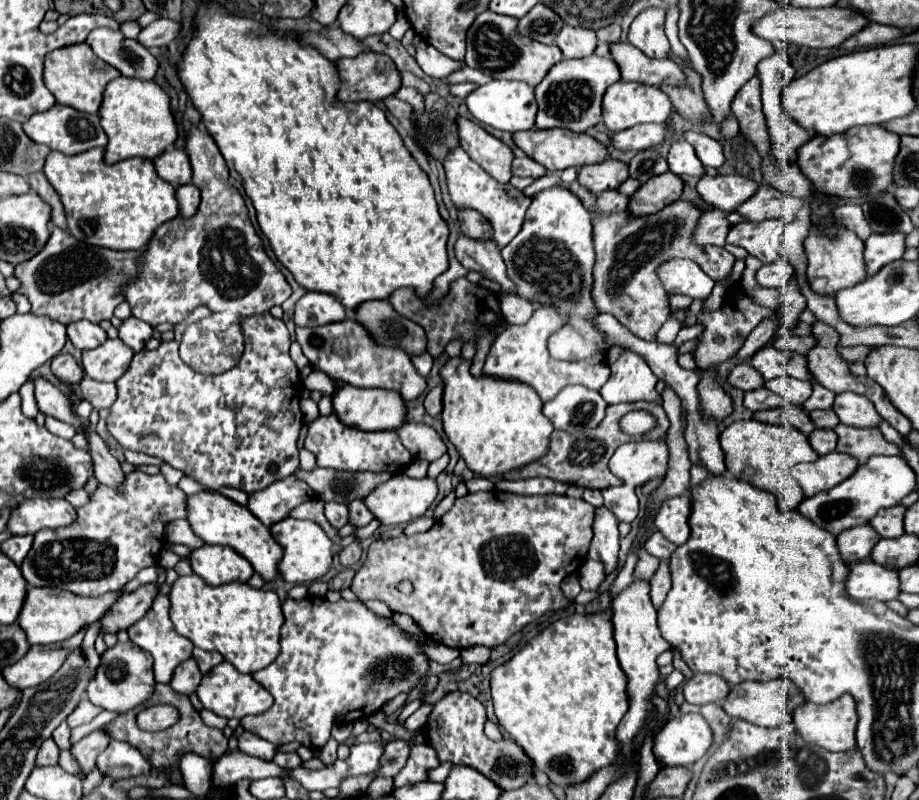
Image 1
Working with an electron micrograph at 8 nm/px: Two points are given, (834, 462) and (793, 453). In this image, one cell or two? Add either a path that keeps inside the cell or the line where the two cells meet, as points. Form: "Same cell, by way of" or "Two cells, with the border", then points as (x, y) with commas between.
Two cells, with the border (805, 497), (804, 491), (792, 476), (791, 469), (796, 464), (813, 462), (819, 456)

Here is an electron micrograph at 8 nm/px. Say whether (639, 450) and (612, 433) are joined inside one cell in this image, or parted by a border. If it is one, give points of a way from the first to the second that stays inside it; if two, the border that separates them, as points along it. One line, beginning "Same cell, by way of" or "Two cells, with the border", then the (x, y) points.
Two cells, with the border (625, 483), (608, 466), (617, 448), (622, 444), (632, 441), (665, 439)

